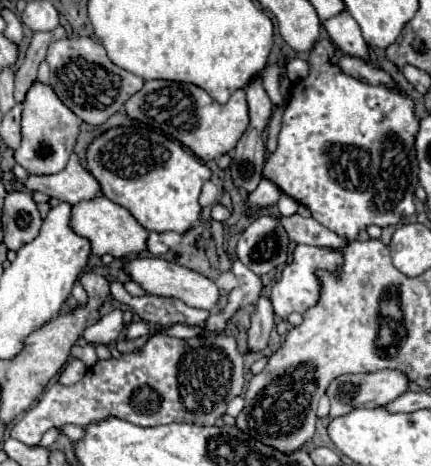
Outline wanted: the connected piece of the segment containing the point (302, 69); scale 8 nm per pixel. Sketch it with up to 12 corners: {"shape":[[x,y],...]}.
{"shape":[[296,57],[286,66],[287,77],[295,83],[309,73],[307,62]]}

